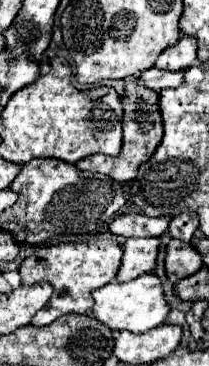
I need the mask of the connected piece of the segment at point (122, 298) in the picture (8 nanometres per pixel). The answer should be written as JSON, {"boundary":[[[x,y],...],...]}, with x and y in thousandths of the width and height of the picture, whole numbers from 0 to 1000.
{"boundary":[[[727,746],[670,751],[641,768],[612,773],[517,773],[478,784],[469,795],[440,795],[450,839],[440,839],[440,866],[526,893],[536,904],[622,904],[622,910],[699,910],[727,893],[756,893],[785,883],[813,839],[785,817],[766,762]]]}

